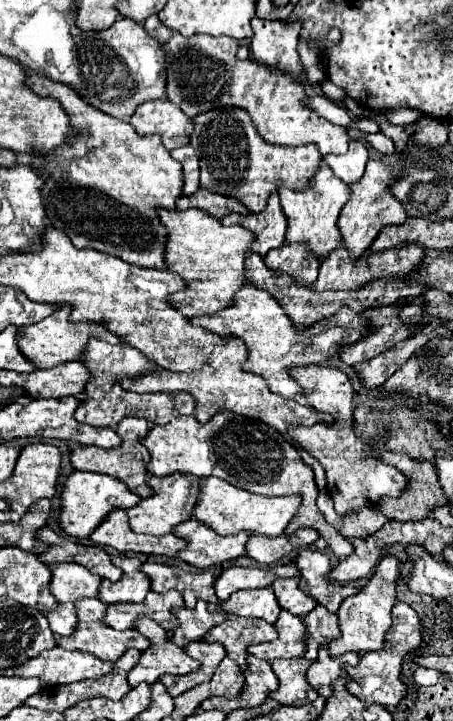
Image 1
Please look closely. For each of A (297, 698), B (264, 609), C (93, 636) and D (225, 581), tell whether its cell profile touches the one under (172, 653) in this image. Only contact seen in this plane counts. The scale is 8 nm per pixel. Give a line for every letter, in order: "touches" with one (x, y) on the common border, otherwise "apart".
A: apart
B: apart
C: touches (143, 636)
D: apart

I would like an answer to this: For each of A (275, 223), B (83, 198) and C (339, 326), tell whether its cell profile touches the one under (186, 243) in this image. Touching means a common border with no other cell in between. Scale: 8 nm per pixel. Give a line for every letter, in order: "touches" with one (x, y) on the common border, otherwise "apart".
A: touches (243, 228)
B: touches (166, 232)
C: touches (224, 308)

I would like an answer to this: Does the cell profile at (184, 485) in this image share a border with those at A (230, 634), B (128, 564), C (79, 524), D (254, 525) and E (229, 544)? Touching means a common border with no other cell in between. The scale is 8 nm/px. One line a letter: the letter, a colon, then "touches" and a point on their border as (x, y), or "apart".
A: apart
B: apart
C: touches (134, 504)
D: touches (198, 497)
E: touches (179, 523)

